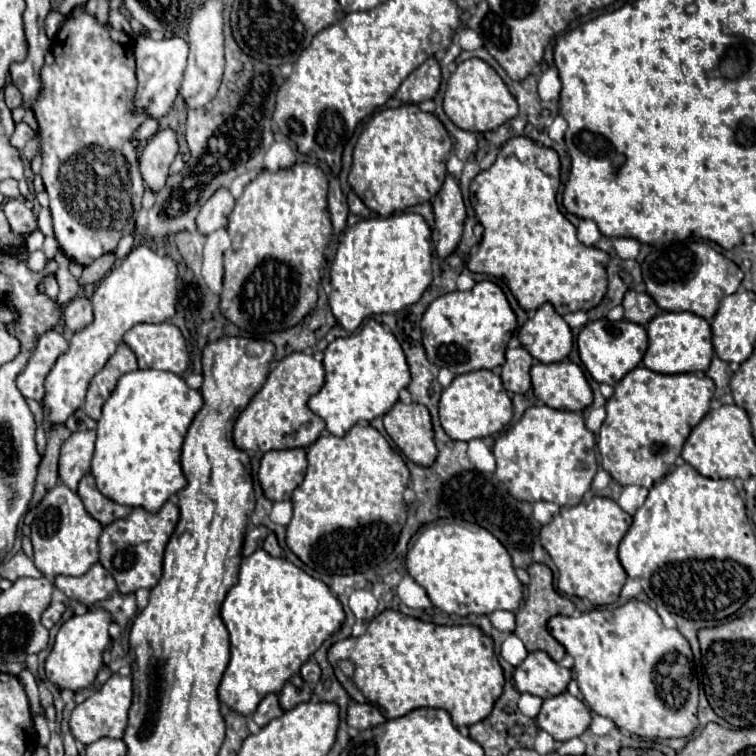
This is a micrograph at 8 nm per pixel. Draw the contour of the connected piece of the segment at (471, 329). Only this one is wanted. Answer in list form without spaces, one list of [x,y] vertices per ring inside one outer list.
[[[482,280],[468,292],[450,292],[436,298],[424,312],[420,326],[428,360],[440,368],[446,366],[454,374],[466,374],[502,366],[506,346],[518,322],[502,288],[490,280]]]

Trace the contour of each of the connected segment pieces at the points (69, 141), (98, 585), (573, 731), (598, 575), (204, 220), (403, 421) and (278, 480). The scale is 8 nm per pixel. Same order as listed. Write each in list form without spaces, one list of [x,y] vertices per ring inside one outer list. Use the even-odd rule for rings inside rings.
[[[76,6],[52,40],[54,64],[42,68],[40,96],[32,108],[42,134],[42,178],[50,196],[54,236],[60,250],[80,266],[90,266],[102,254],[114,252],[118,240],[134,230],[144,194],[144,180],[136,160],[138,142],[132,142],[132,134],[148,116],[144,112],[130,114],[128,110],[138,84],[134,74],[134,46],[130,40],[130,36],[108,24],[98,24],[84,6]]]
[[[96,562],[84,576],[78,576],[78,578],[56,576],[54,584],[70,600],[76,600],[88,606],[100,600],[106,600],[116,590],[116,582],[112,574],[100,562]]]
[[[562,692],[544,700],[536,722],[538,728],[548,732],[554,740],[564,742],[584,734],[592,722],[592,714],[582,700],[570,692]]]
[[[594,496],[588,504],[582,502],[572,508],[560,508],[554,520],[542,526],[540,532],[540,542],[560,572],[560,592],[586,598],[596,606],[614,604],[626,582],[626,572],[618,562],[618,544],[630,524],[632,516],[626,514],[614,500],[602,496]]]
[[[218,188],[212,198],[200,208],[198,214],[198,232],[210,234],[218,228],[224,228],[228,224],[228,216],[234,208],[234,196],[230,194],[228,188]]]
[[[396,402],[392,406],[392,410],[384,414],[384,426],[386,426],[388,436],[394,440],[394,444],[402,450],[402,454],[408,460],[412,460],[414,464],[420,464],[420,466],[434,464],[434,460],[438,456],[438,450],[436,450],[436,444],[434,444],[432,420],[430,420],[430,412],[428,412],[426,406]]]
[[[270,450],[262,456],[258,480],[272,502],[290,500],[294,488],[302,482],[306,472],[306,450]]]

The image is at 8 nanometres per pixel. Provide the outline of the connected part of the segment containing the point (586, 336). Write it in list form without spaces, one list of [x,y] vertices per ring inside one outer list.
[[[608,318],[594,320],[588,322],[578,336],[578,352],[586,370],[592,374],[596,382],[606,382],[610,386],[618,384],[630,370],[634,370],[642,362],[646,348],[648,348],[646,330],[640,324],[628,320],[620,322],[612,322]]]

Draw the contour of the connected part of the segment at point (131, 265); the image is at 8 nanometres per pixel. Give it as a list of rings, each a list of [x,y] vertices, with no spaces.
[[[140,244],[132,248],[132,252],[96,284],[96,290],[90,298],[94,310],[92,324],[68,338],[68,352],[56,360],[46,378],[46,396],[42,402],[50,410],[48,418],[52,424],[64,424],[68,416],[84,404],[92,376],[104,368],[108,358],[116,352],[116,346],[122,342],[122,336],[132,326],[142,322],[158,324],[174,316],[176,278],[178,268],[170,256],[160,256],[150,246]]]

